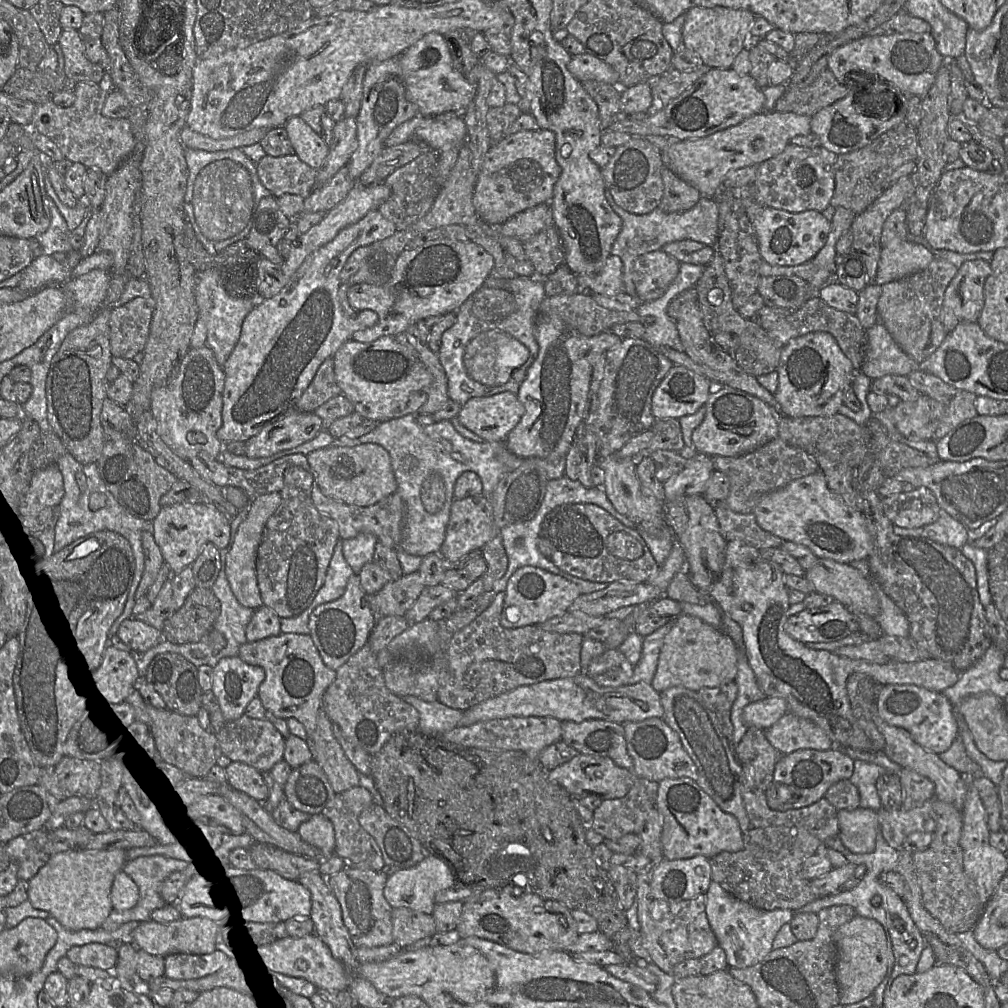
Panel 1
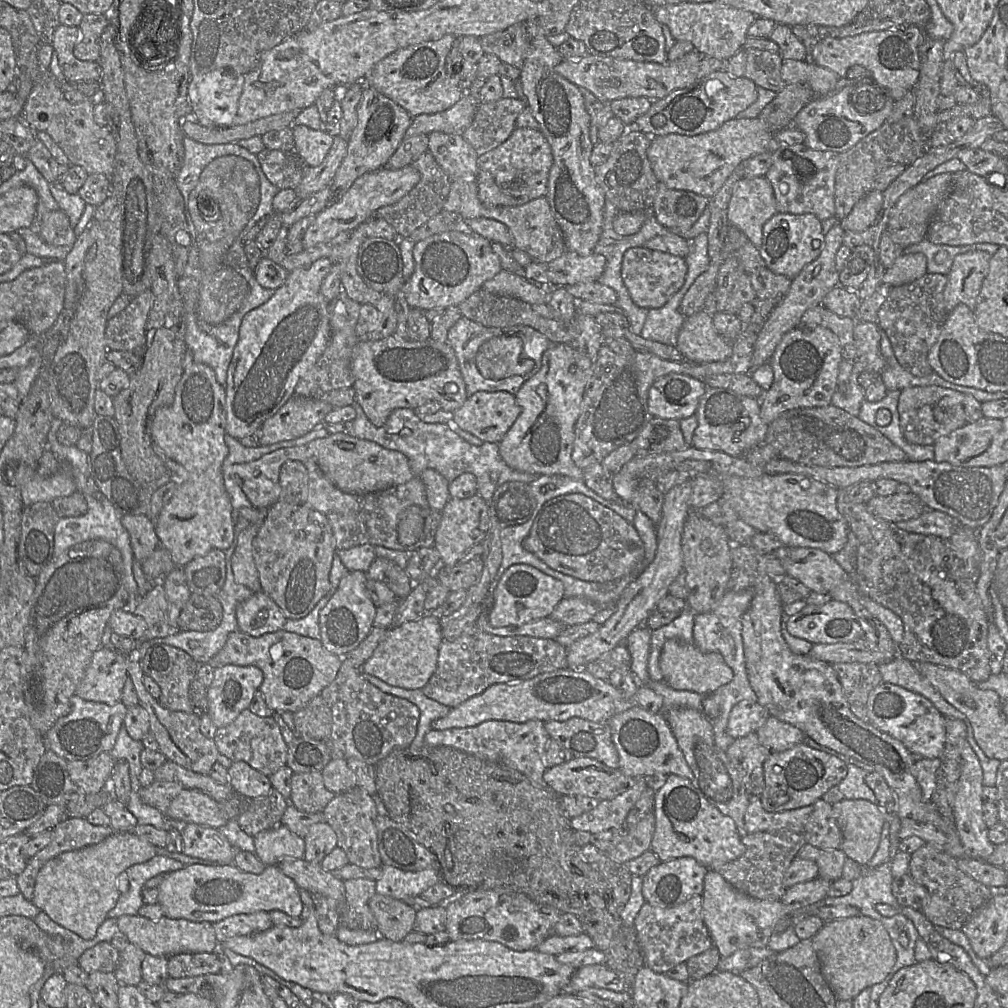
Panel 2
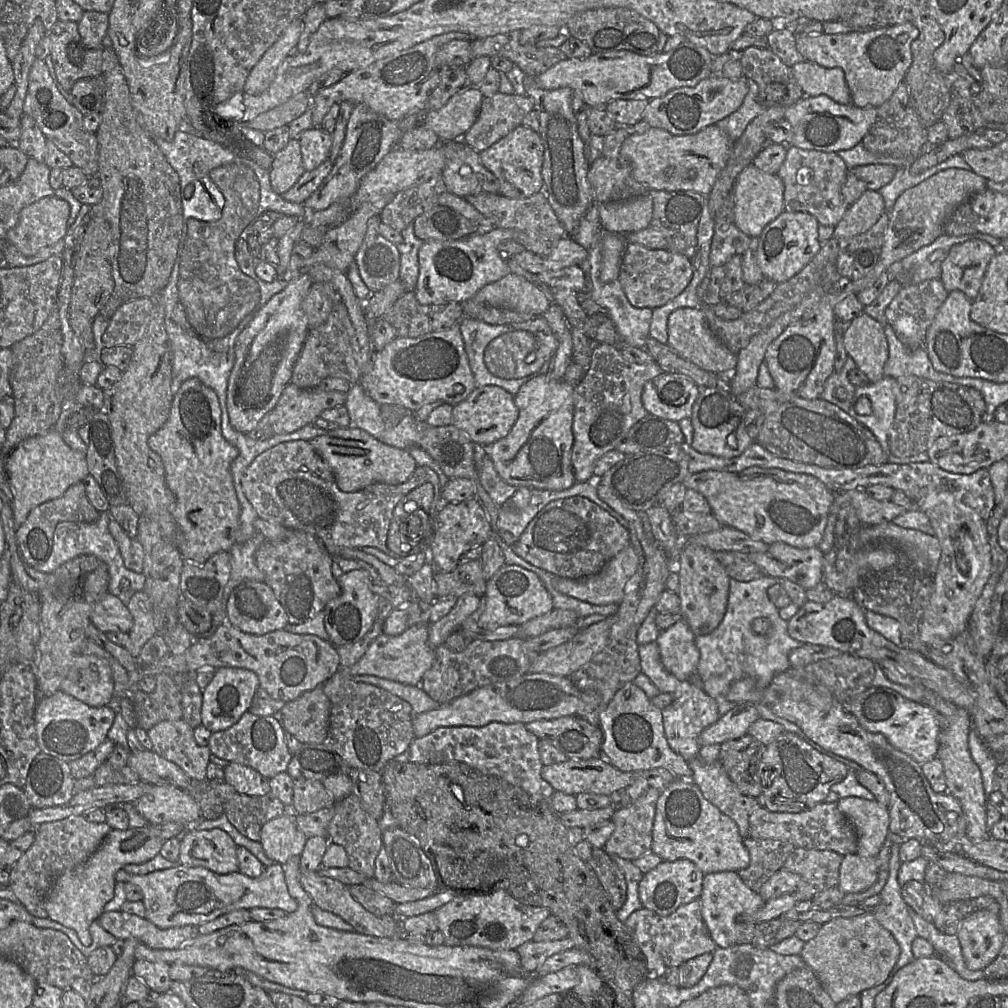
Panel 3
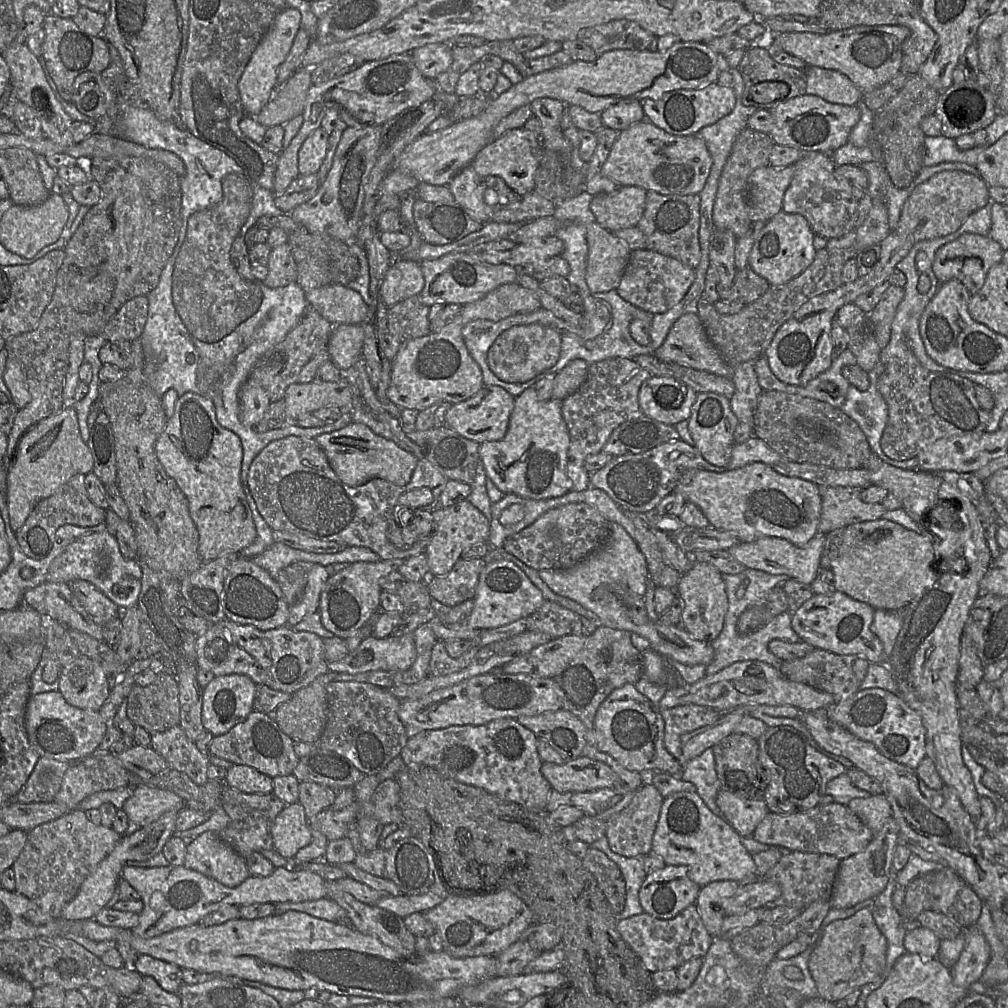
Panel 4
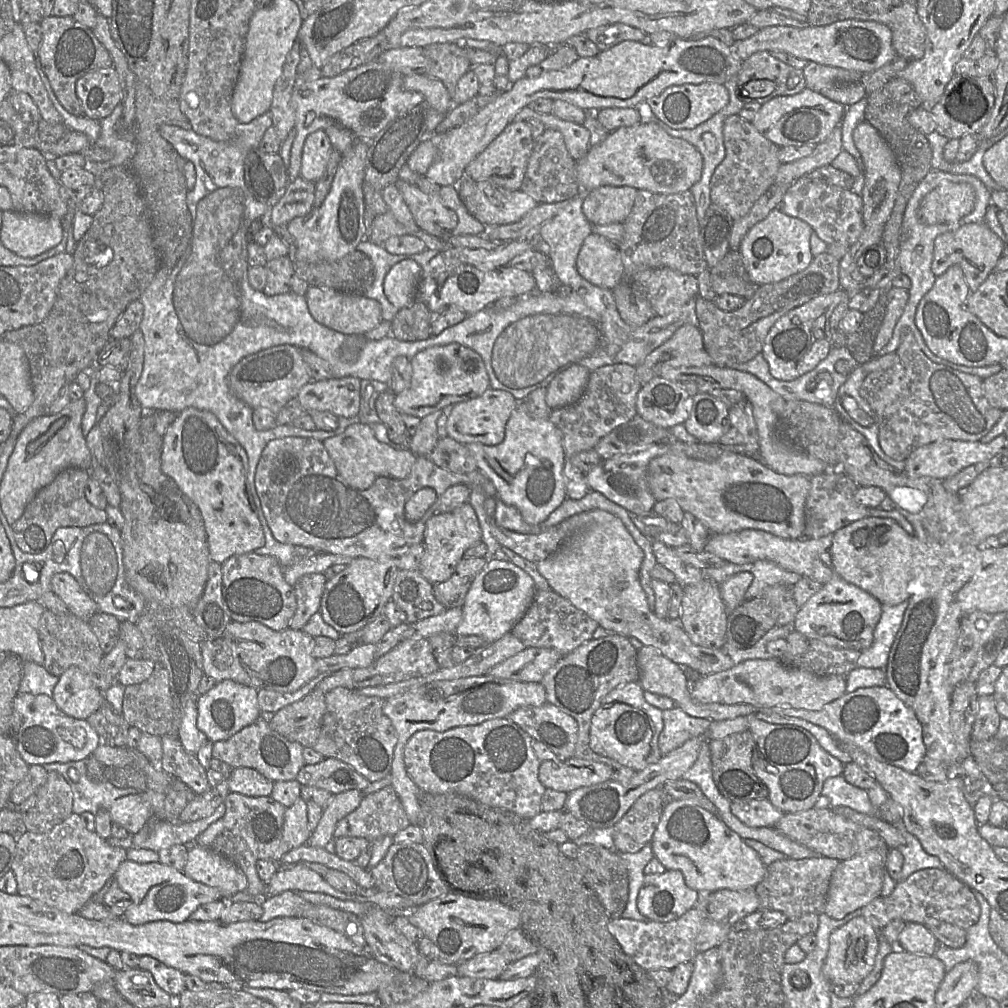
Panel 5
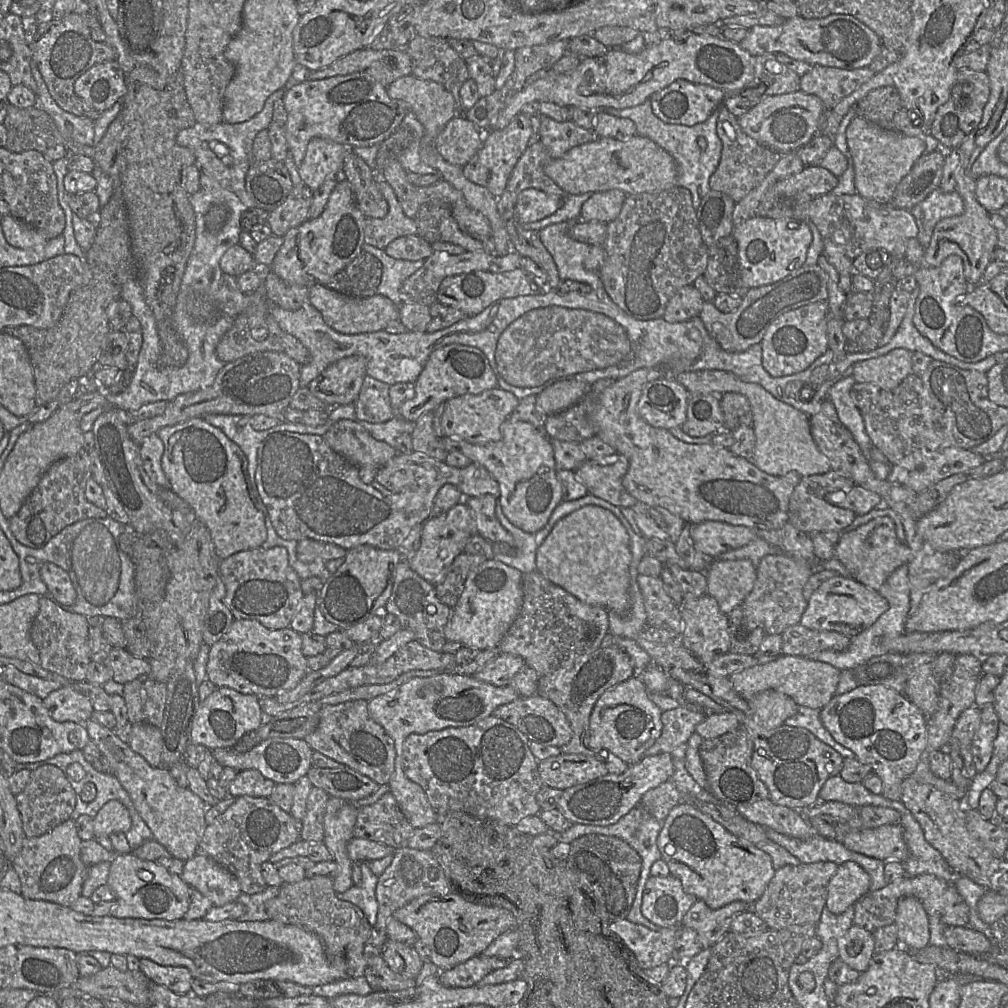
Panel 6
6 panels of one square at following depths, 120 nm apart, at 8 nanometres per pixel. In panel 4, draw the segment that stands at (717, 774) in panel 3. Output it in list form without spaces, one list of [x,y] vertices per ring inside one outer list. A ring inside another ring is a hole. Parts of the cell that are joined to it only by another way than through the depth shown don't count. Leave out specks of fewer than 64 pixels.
[[[720,790],[716,804],[724,818],[740,837],[751,837],[758,824],[770,813],[762,800],[741,799]]]

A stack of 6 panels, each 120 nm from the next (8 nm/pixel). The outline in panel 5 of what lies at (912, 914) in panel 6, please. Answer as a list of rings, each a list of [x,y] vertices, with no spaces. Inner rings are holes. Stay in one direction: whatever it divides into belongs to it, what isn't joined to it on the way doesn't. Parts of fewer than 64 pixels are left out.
[[[907,922],[898,937],[899,948],[913,954],[934,955],[939,943],[927,926]]]

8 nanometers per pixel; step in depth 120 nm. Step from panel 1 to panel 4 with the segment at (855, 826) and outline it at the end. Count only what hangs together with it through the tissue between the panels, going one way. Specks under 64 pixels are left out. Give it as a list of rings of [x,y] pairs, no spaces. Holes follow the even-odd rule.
[[[884,794],[852,799],[847,807],[870,828],[874,835],[892,817],[890,803]]]

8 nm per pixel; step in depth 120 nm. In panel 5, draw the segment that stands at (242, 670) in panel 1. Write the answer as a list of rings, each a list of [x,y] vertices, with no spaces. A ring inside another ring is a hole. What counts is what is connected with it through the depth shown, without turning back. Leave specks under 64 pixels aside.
[[[233,680],[216,683],[207,693],[197,696],[197,727],[213,743],[226,740],[255,722],[261,715],[257,689]]]

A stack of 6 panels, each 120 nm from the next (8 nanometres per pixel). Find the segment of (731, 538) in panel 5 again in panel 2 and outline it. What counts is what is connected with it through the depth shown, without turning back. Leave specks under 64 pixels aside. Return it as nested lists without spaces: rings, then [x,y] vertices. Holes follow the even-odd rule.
[[[788,547],[788,556],[781,559],[785,574],[796,578],[817,593],[829,593],[849,574],[827,552],[808,547]]]

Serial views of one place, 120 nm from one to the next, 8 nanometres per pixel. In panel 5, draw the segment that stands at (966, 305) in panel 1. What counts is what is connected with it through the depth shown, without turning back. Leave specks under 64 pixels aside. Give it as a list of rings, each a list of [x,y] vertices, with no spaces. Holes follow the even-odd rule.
[[[985,222],[970,223],[959,229],[937,236],[934,242],[934,254],[931,269],[935,277],[942,275],[949,267],[959,265],[964,273],[970,292],[975,292],[995,270],[1003,255],[1006,243],[996,235]]]

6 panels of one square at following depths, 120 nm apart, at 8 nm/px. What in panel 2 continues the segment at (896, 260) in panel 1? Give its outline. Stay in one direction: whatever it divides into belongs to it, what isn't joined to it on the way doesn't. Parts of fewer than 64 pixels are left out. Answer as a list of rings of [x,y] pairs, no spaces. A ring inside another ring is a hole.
[[[922,253],[902,254],[900,255],[893,265],[886,268],[882,283],[890,286],[899,286],[913,282],[916,279],[924,276],[927,273],[927,258]]]

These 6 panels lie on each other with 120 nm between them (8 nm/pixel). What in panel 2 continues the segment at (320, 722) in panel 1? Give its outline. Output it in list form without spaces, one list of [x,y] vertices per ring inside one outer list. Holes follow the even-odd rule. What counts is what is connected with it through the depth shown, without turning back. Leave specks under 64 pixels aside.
[[[331,748],[332,759],[322,770],[325,787],[332,793],[340,794],[356,788],[357,777],[348,766],[346,758],[336,748]]]

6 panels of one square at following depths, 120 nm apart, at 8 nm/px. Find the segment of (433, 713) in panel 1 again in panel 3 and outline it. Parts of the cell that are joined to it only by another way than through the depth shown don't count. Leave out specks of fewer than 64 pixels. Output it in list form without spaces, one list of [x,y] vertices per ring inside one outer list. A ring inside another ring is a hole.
[[[373,675],[353,676],[355,682],[363,682],[382,688],[406,701],[413,709],[413,715],[438,708],[439,703],[433,700],[421,687],[398,683]]]

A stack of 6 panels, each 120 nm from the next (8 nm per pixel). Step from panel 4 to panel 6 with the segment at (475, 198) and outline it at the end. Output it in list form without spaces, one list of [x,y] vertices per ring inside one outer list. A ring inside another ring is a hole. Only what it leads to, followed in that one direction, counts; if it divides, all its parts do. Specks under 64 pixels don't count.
[[[529,188],[518,195],[515,206],[516,218],[520,224],[536,222],[555,213],[562,203],[563,198]]]

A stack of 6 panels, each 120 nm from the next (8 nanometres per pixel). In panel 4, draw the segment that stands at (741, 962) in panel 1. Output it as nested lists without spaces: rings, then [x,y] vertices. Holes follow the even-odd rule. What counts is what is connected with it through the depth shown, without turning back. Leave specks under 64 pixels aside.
[[[714,881],[701,887],[695,904],[706,930],[713,938],[719,938],[726,917],[724,901],[732,897],[740,885],[735,881]]]

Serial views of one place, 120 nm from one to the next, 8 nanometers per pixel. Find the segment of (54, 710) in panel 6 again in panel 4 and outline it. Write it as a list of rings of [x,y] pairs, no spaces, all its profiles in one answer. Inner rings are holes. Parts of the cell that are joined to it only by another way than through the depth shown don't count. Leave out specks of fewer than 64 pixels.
[[[78,658],[62,667],[58,691],[71,706],[99,712],[111,687],[102,667],[90,658]]]

